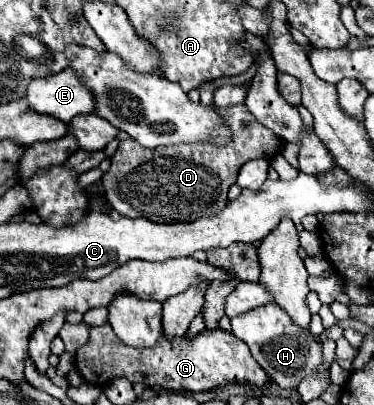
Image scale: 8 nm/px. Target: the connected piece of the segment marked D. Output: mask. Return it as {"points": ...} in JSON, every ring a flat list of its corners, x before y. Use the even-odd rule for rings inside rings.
{"points":[[232,105,226,109,218,109,218,113,226,119,228,127,232,127,234,131,234,139,226,147,210,147,210,143,194,143,194,145,144,149,134,139,120,141,118,151,112,155,112,165,108,173,104,173,102,177,106,201,110,203,110,207,124,217,142,217,142,219,152,219,154,223,188,223,200,219,202,215,212,215,214,211,220,211,228,201,226,197,228,187,236,183,238,169,242,167,242,163,260,157,272,159,280,149,280,139,262,123,258,123,254,115,250,115,246,105]]}

